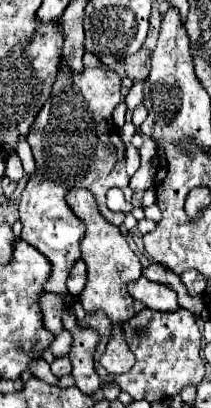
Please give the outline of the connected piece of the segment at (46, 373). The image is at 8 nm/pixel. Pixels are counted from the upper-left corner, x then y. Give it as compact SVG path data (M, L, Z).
M44 359L32 362L29 367L29 371L33 376L42 381L45 381L50 385L58 384L59 379L52 374L50 365Z

